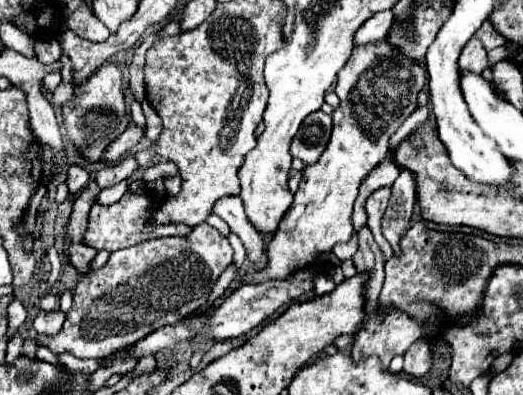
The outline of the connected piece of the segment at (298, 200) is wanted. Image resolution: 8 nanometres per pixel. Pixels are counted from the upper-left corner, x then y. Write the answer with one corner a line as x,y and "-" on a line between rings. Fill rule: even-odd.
386,40
360,46
352,52
336,80
340,106
332,114
334,128
330,142
320,160
304,168
294,202
268,242
268,264
262,270
246,272
238,282
240,286
246,282
284,280
300,268
314,264
318,254
330,252
336,244
350,240
354,232
352,206
358,196
358,186
364,174
386,156
388,138
416,110
416,96
424,82
424,70
418,62
404,58

